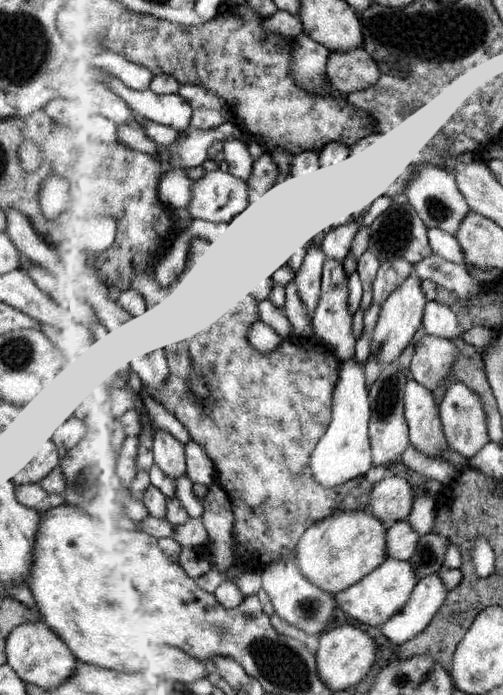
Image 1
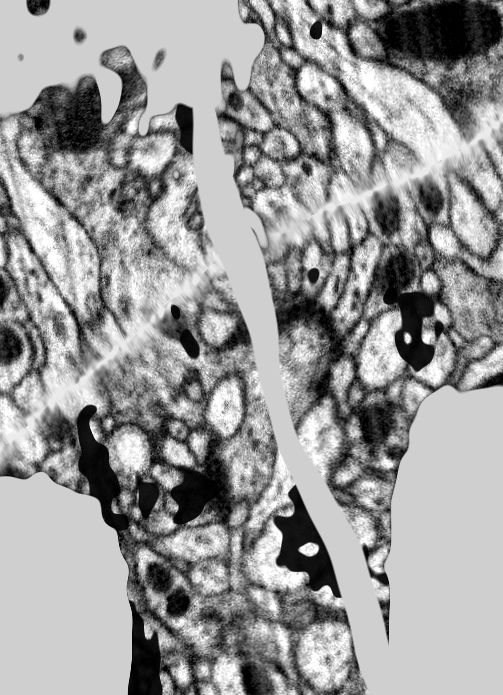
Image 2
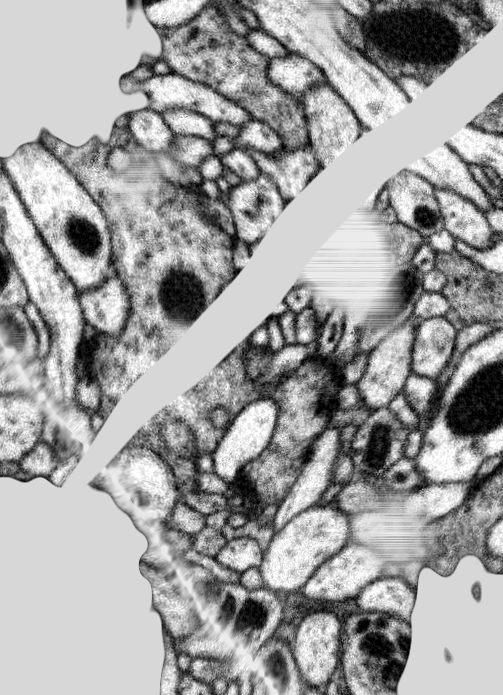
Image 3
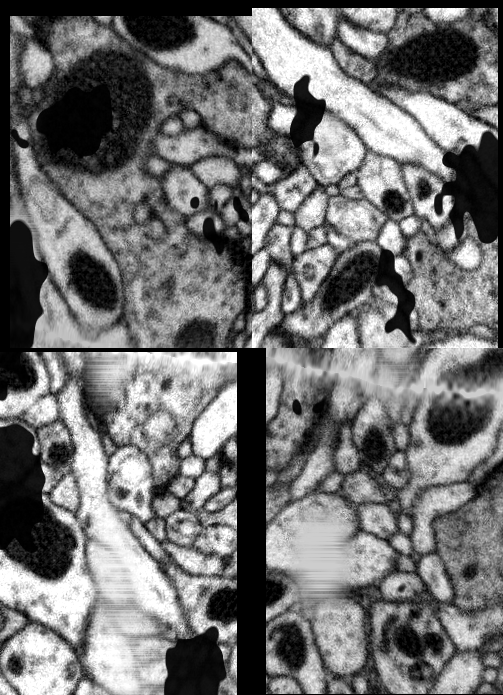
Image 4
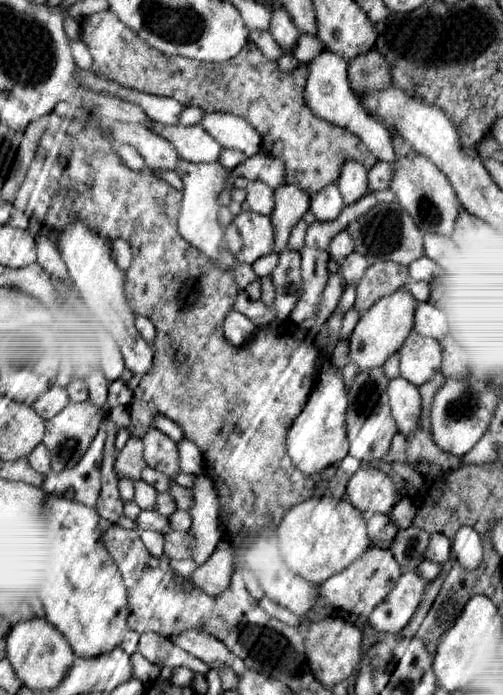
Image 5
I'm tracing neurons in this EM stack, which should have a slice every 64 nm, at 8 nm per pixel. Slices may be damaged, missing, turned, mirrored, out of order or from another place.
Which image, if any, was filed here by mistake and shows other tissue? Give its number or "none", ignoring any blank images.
none

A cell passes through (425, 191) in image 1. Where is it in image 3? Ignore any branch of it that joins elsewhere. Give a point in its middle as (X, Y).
(415, 202)

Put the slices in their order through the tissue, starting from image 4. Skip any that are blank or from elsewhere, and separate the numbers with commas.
4, 3, 2, 5, 1

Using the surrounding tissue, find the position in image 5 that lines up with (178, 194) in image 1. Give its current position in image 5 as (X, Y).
(197, 231)

